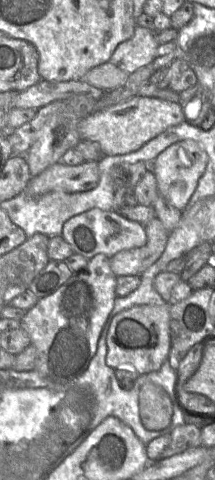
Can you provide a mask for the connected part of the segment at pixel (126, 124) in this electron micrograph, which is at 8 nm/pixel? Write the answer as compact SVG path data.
M136 95L82 118L78 132L81 140L97 142L105 156L124 155L137 151L154 137L185 120L179 103Z

